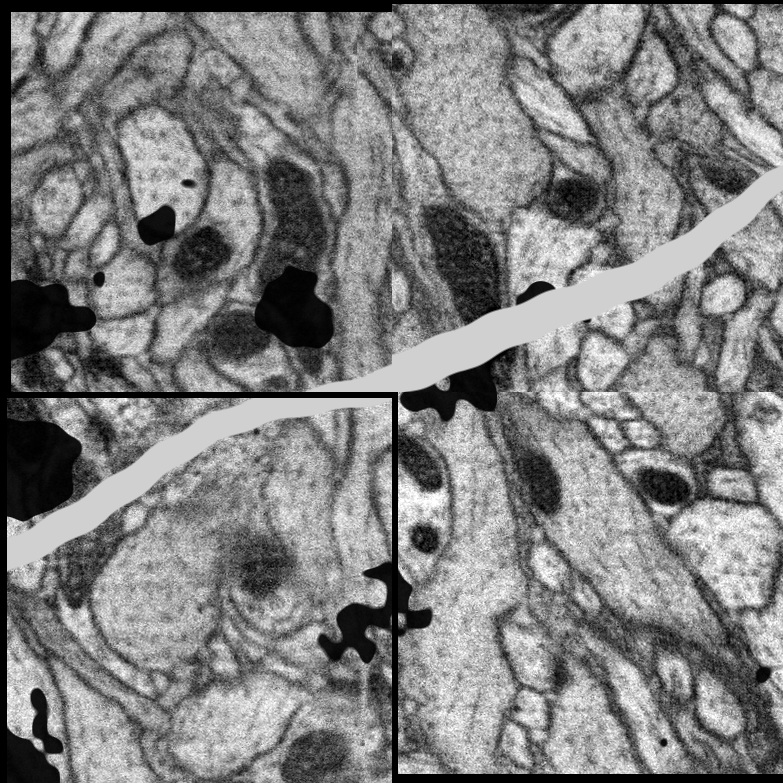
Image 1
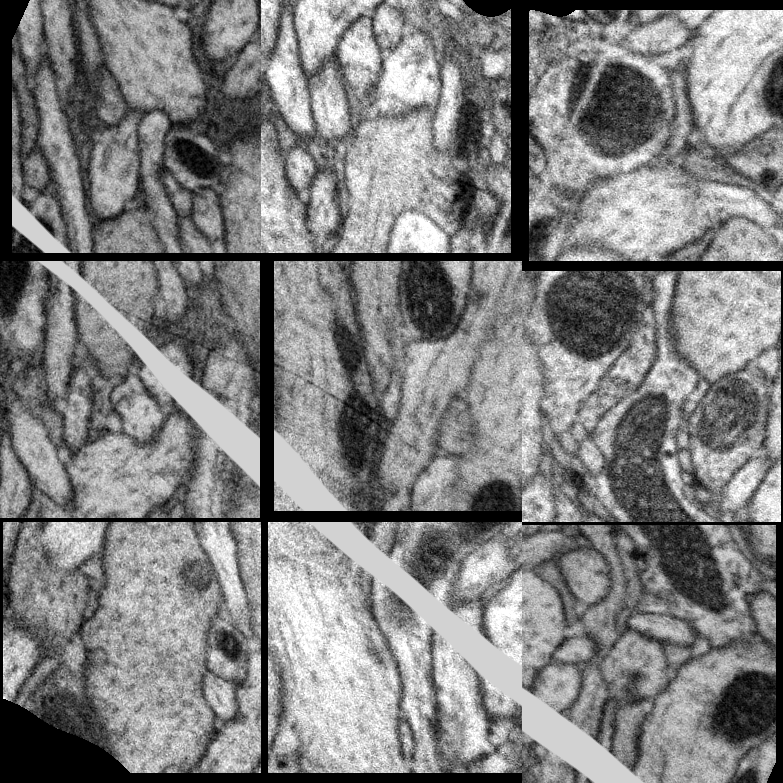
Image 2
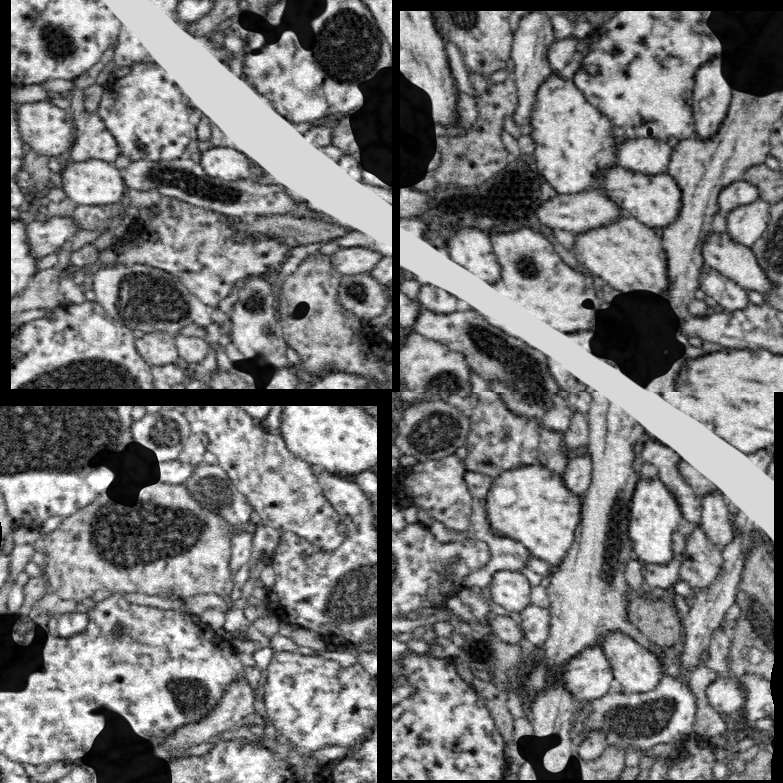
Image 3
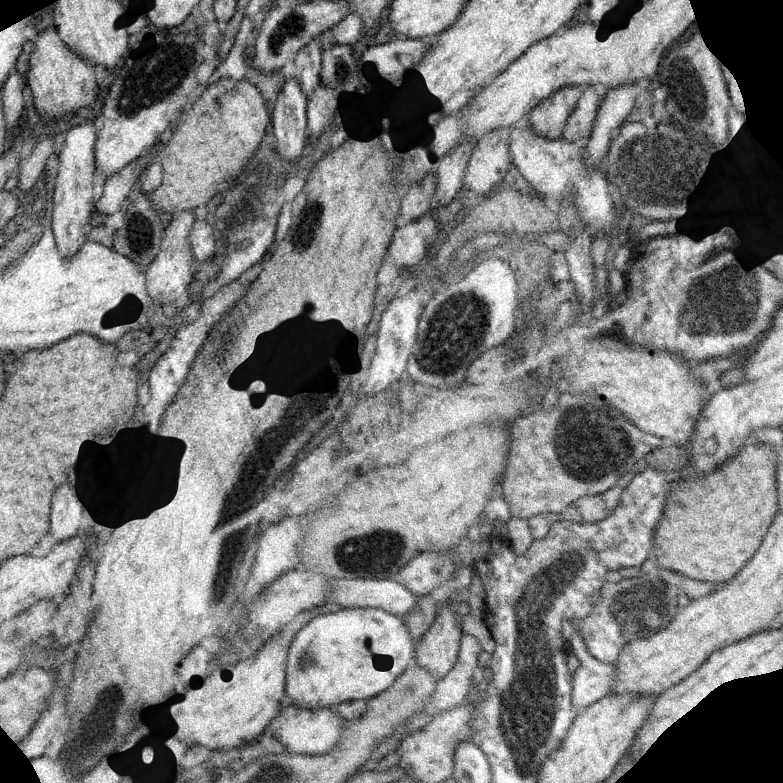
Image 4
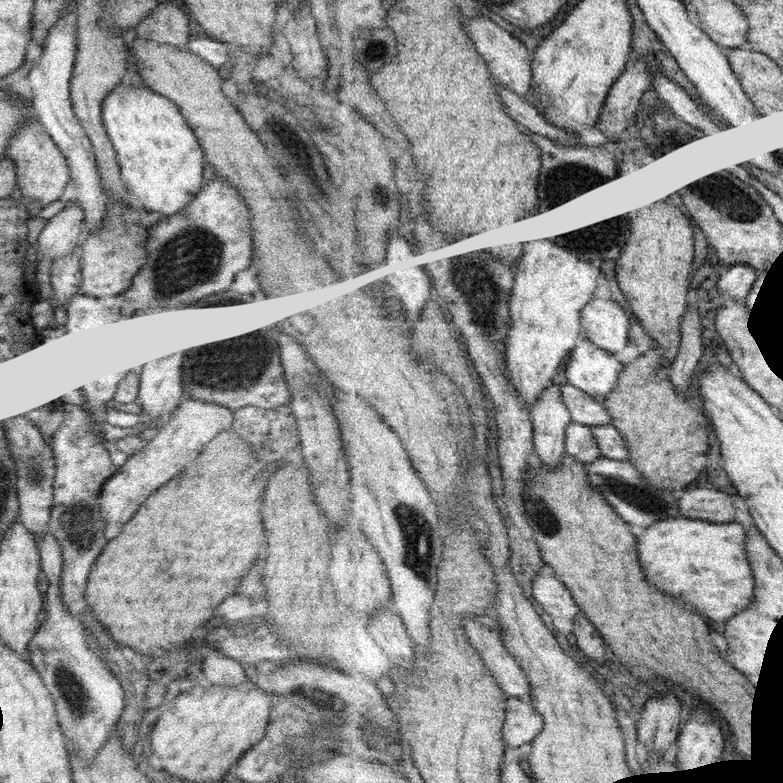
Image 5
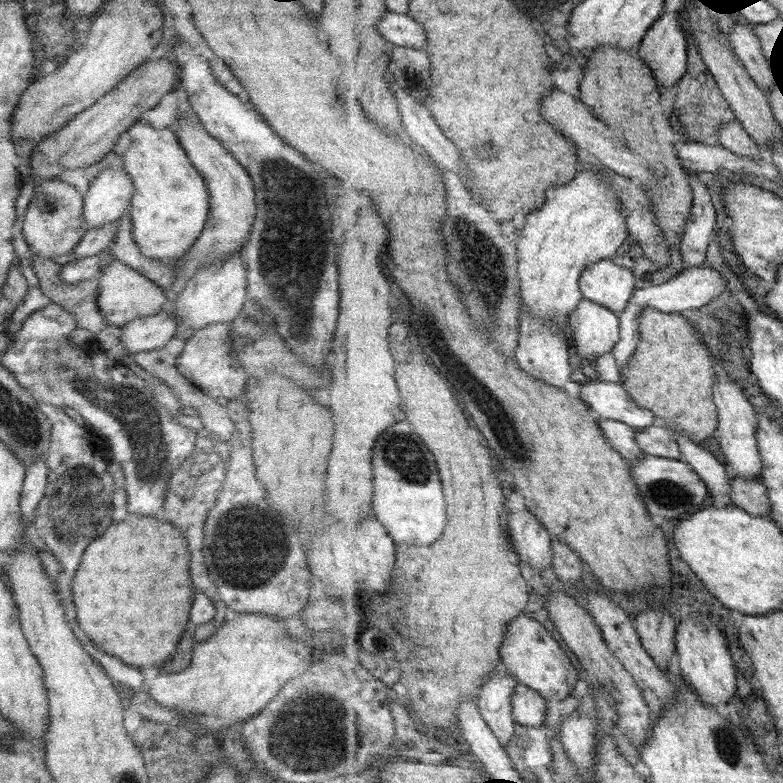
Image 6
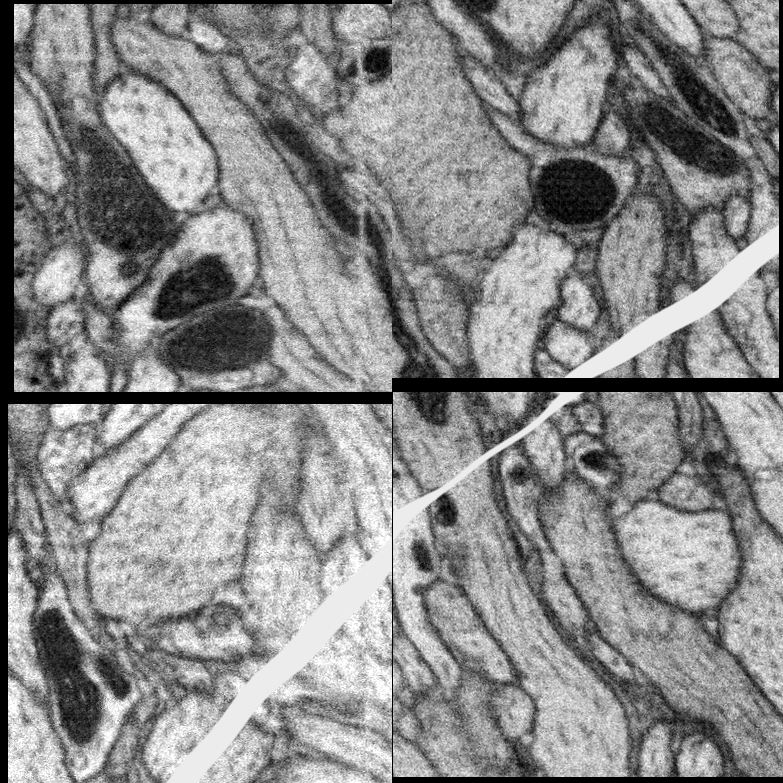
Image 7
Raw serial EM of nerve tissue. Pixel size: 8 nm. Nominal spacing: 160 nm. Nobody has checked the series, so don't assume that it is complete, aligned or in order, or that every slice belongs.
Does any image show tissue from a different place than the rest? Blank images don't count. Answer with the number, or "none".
3

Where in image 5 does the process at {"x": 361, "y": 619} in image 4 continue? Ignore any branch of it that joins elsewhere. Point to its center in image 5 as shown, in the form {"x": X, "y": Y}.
{"x": 159, "y": 161}

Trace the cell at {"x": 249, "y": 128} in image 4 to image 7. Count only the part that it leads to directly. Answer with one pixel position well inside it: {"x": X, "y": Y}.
{"x": 643, "y": 432}

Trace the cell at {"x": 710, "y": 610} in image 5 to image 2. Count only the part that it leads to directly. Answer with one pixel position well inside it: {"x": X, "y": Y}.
{"x": 149, "y": 52}

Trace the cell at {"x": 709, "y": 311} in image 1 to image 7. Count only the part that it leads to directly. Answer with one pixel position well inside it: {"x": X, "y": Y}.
{"x": 737, "y": 211}

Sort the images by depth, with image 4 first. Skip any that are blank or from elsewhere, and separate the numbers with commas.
4, 2, 6, 1, 5, 7

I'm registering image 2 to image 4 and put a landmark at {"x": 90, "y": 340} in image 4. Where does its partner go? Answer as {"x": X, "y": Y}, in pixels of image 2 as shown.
{"x": 119, "y": 528}

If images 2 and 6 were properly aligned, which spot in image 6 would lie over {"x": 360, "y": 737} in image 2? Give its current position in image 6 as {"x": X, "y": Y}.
{"x": 278, "y": 62}

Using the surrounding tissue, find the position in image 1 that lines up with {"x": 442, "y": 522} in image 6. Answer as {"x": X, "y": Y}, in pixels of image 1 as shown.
{"x": 456, "y": 530}

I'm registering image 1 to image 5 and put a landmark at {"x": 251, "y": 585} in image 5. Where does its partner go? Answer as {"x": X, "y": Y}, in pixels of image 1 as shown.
{"x": 259, "y": 591}

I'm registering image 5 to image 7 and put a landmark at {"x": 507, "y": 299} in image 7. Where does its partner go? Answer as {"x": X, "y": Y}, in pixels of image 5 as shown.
{"x": 520, "y": 326}

